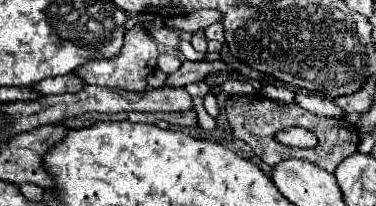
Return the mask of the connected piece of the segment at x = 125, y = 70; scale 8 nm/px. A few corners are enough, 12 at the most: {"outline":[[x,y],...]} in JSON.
{"outline":[[135,25],[113,59],[87,61],[87,85],[145,91],[157,45]]}

